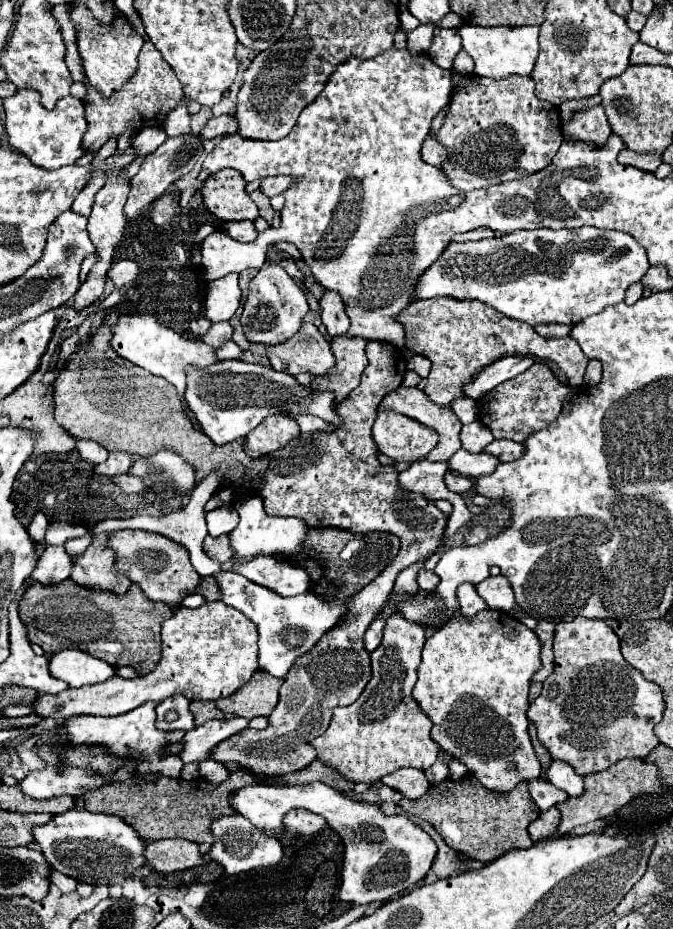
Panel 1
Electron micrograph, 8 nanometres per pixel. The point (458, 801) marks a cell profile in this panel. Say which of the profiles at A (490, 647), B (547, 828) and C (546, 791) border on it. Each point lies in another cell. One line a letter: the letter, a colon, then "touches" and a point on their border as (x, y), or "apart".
A: touches (490, 788)
B: touches (529, 825)
C: touches (531, 798)

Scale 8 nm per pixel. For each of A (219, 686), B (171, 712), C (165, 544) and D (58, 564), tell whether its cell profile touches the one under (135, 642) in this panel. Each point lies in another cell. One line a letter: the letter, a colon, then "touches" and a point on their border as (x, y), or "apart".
A: touches (161, 644)
B: apart
C: touches (147, 596)
D: touches (48, 584)

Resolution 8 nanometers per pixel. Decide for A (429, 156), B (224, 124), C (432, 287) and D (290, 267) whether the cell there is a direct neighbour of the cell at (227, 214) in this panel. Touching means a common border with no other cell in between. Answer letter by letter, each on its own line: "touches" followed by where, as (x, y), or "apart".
A: apart
B: apart
C: apart
D: apart

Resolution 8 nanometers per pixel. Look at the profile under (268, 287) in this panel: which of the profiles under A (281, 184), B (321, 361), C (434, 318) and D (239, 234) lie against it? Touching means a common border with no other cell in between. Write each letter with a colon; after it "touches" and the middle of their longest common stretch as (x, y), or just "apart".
A: apart
B: touches (287, 339)
C: apart
D: apart

